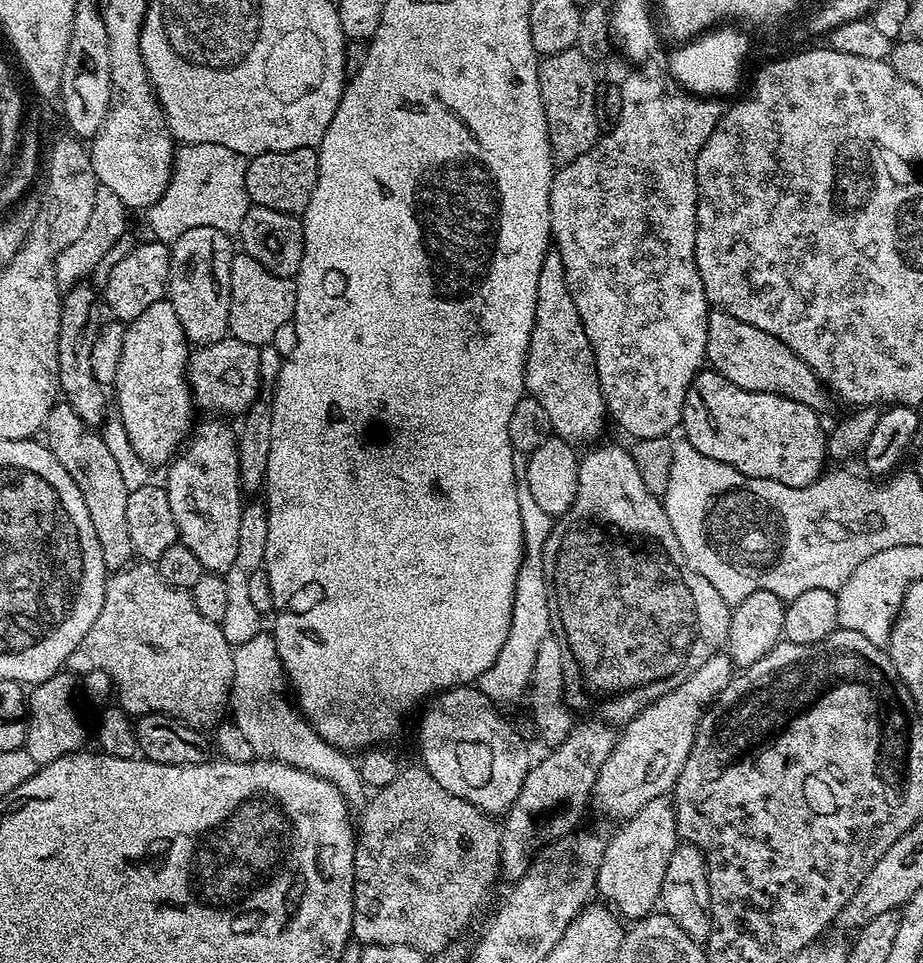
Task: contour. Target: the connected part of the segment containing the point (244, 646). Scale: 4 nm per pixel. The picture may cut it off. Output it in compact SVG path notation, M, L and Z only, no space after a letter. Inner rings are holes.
M262 630L254 638L250 638L250 642L235 645L232 657L234 678L230 693L231 719L253 746L255 755L289 764L291 768L306 770L318 778L326 778L332 781L345 800L363 801L366 785L360 778L359 763L355 759L351 760L348 757L351 755L345 749L336 748L323 740L294 703L288 677L285 676L284 667L278 658L275 638Z

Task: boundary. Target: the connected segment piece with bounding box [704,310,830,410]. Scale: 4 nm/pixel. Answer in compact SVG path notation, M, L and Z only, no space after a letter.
M709 311L704 355L711 371L722 374L742 390L778 394L817 410L828 404L829 389L790 346L774 338L774 334L766 334L766 330L758 330L758 326L750 326L725 312Z

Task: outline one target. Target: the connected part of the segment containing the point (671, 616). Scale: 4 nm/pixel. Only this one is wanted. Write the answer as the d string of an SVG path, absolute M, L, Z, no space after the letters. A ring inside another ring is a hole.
M608 444L605 448L596 447L600 446L589 447L589 452L579 457L576 497L568 511L553 523L550 538L546 538L544 547L544 564L545 574L550 578L551 631L562 652L564 702L573 713L585 712L585 717L595 718L609 726L623 726L646 706L650 706L670 690L682 686L682 682L686 682L686 678L690 678L690 674L694 674L694 670L698 670L702 662L717 655L727 645L732 608L722 598L722 594L718 594L718 590L714 590L714 586L710 586L710 582L706 582L706 578L699 576L686 562L682 546L678 542L678 534L674 534L674 526L670 526L670 518L664 512L661 497L646 490L631 451L627 447L619 448L616 444Z

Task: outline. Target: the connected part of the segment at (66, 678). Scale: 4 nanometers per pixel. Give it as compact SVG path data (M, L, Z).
M61 670L46 682L35 685L31 689L32 697L27 697L26 712L28 722L28 738L26 747L30 758L38 766L54 762L58 758L68 756L71 752L79 752L84 744L84 720L76 713L72 705L72 680L67 671Z

